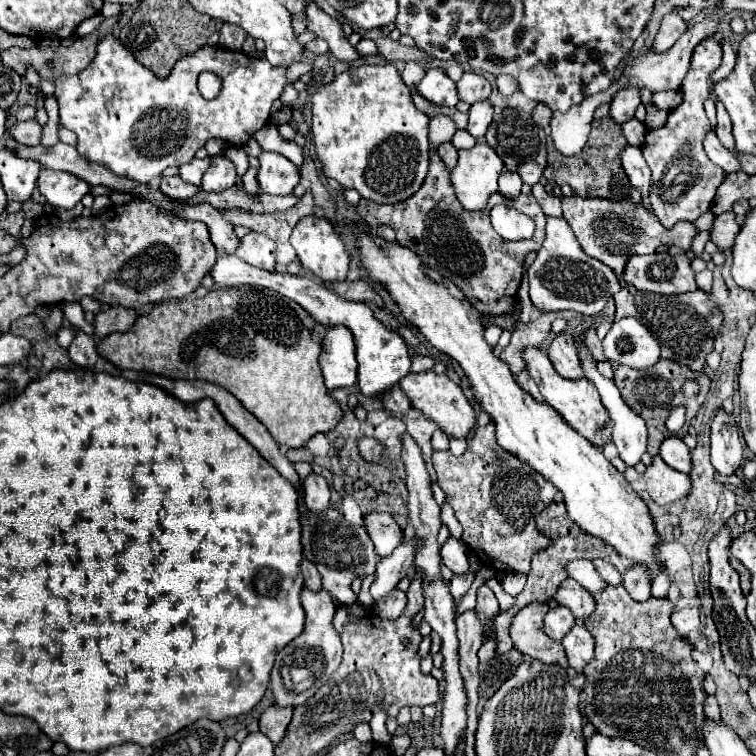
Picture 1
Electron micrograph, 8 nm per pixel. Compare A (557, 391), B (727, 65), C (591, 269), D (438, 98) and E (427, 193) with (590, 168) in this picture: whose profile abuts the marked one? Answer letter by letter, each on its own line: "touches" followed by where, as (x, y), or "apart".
A: apart
B: apart
C: apart
D: apart
E: apart

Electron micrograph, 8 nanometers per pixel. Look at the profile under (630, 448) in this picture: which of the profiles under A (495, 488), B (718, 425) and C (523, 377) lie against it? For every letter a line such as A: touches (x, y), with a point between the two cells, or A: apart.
A: apart
B: apart
C: apart

